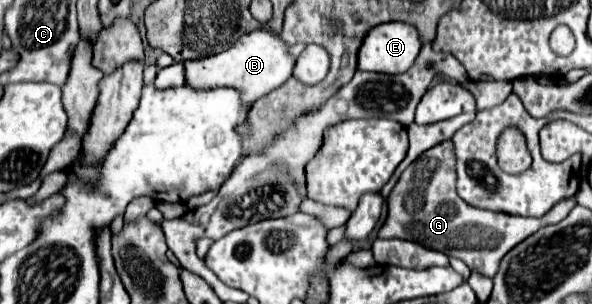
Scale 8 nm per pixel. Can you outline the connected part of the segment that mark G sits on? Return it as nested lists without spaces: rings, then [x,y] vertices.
[[[448,139],[432,147],[432,151],[420,155],[420,159],[416,159],[416,163],[410,163],[408,169],[402,173],[396,187],[388,195],[388,217],[378,231],[378,237],[398,237],[422,243],[424,247],[432,247],[434,251],[442,251],[448,257],[464,261],[472,271],[476,269],[484,277],[494,277],[502,257],[512,247],[534,235],[538,229],[560,223],[574,205],[574,197],[564,199],[564,203],[558,203],[556,207],[552,207],[552,211],[548,211],[548,215],[542,215],[540,219],[512,217],[470,207],[456,193],[456,153],[452,139]]]

